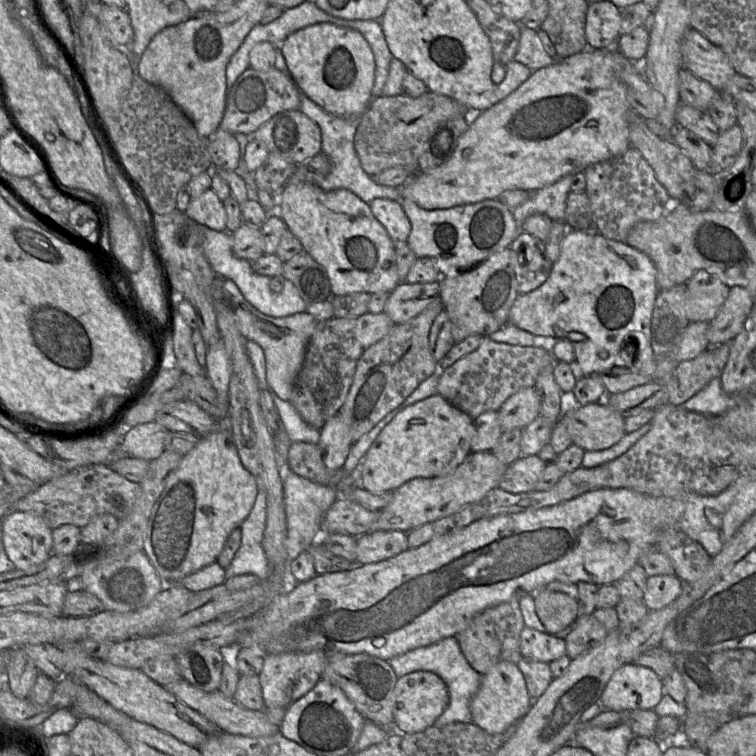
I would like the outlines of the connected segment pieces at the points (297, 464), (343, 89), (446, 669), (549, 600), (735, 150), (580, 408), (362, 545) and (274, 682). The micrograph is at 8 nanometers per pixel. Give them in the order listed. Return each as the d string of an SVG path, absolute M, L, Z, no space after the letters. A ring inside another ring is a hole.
M292 442L288 450L287 461L293 473L320 485L333 487L337 490L338 496L340 490L352 490L357 486L361 486L355 485L354 476L352 474L347 474L343 468L340 470L328 469L322 460L318 445L305 442Z
M317 23L289 35L282 43L289 75L300 92L326 112L339 117L360 118L372 99L375 60L363 35L331 23Z
M447 637L431 645L418 647L391 658L388 663L398 678L415 671L430 671L443 679L449 692L449 704L436 720L435 726L442 727L454 722L473 722L470 703L480 688L482 676L468 663L456 637Z
M545 589L534 593L535 610L547 629L548 635L554 635L577 619L578 604L571 596Z
M736 123L731 128L721 131L714 147L712 147L713 170L725 170L736 161L742 147L743 132Z
M605 401L577 405L562 415L572 443L583 450L603 450L626 433L625 417Z
M368 532L356 538L356 563L366 565L391 558L409 549L407 532Z
M322 650L272 654L264 657L259 675L264 706L288 708L308 693L322 679L328 654Z

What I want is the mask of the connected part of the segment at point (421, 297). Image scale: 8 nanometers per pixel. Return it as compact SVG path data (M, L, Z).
M440 280L430 283L401 282L390 294L384 313L396 324L411 320L435 298L440 297Z

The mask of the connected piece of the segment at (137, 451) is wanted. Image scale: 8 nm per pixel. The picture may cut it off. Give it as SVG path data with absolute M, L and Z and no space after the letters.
M152 421L152 422L134 426L131 429L129 429L125 433L124 437L122 438L123 451L127 455L130 455L135 458L144 459L147 461L157 459L166 450L166 437L167 437L168 432L176 432L176 431L169 431L166 427L164 427L163 425L159 424L156 421Z

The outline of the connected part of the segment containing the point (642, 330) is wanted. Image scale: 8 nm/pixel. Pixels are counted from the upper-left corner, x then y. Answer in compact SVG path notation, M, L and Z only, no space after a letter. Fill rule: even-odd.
M568 230L549 277L537 289L517 296L508 323L537 337L569 341L575 350L576 370L580 377L602 373L652 376L657 368L657 358L651 347L651 318L658 291L656 269L645 253L625 242L605 238L597 231ZM630 337L635 337L638 350L633 356L626 357L622 355L622 346Z

